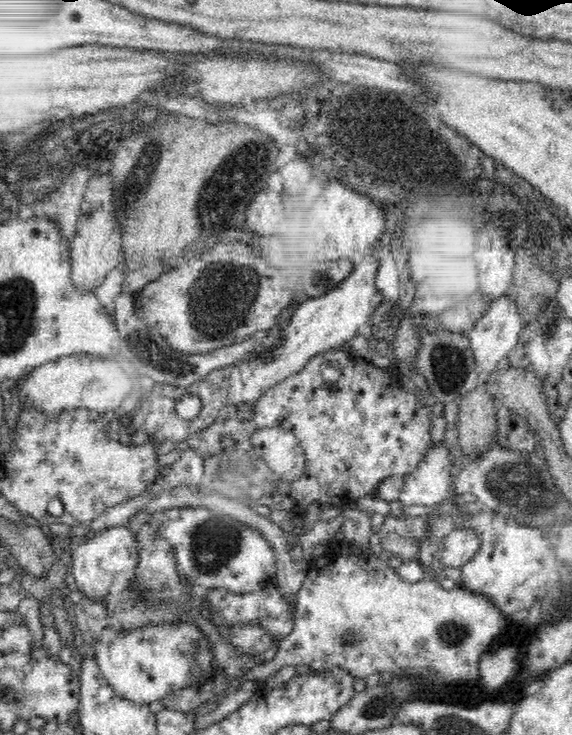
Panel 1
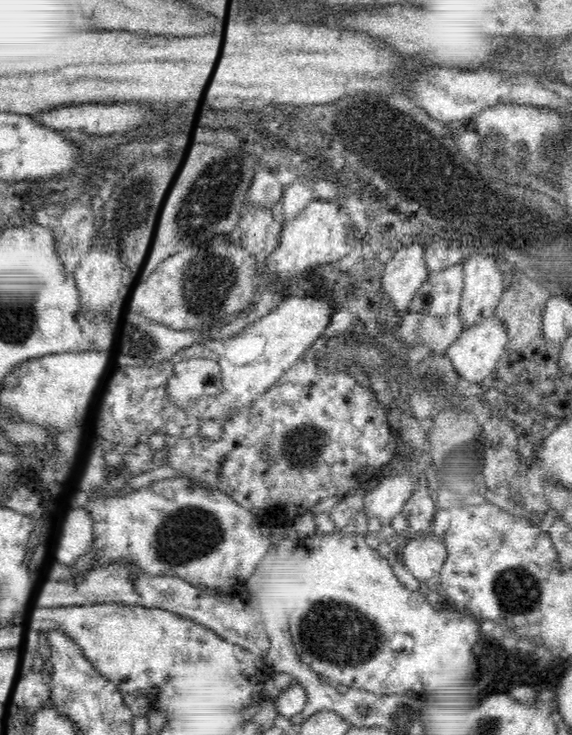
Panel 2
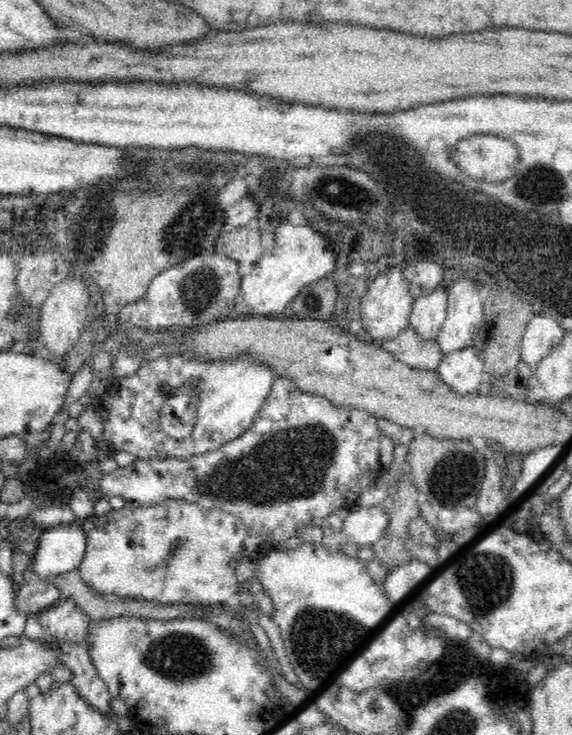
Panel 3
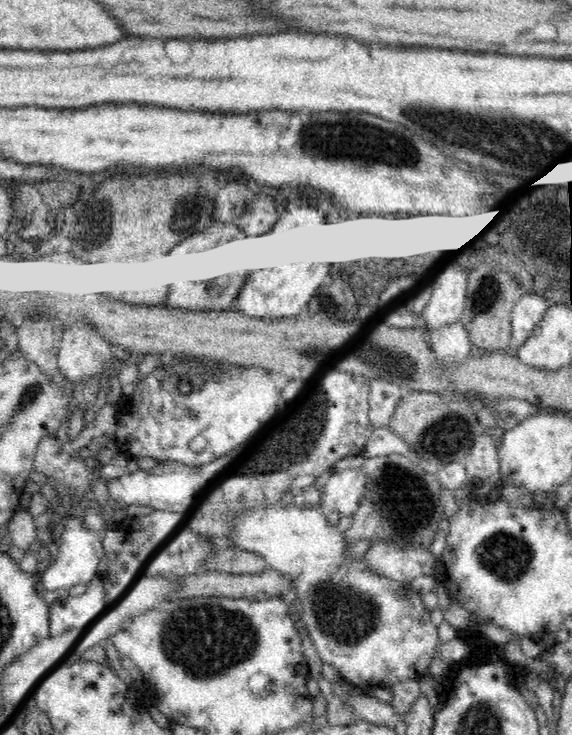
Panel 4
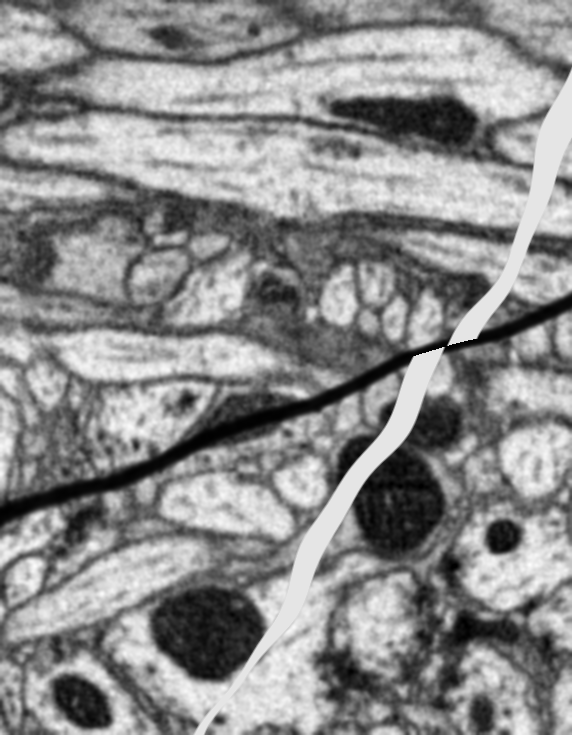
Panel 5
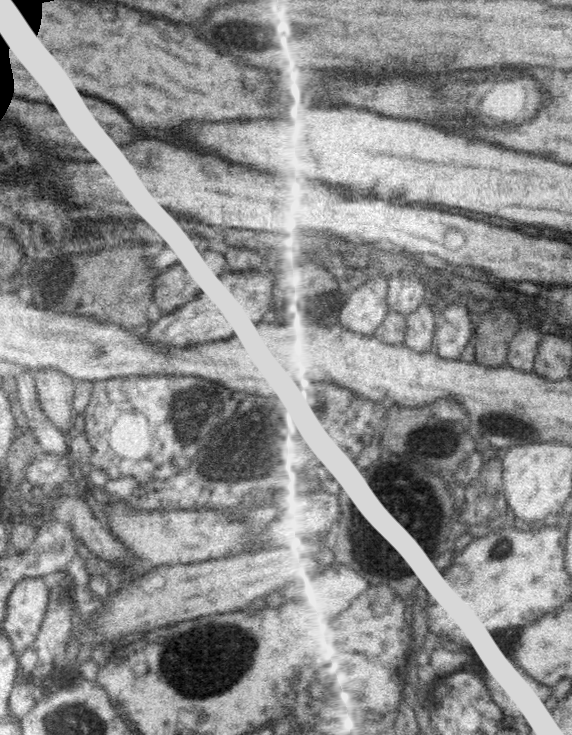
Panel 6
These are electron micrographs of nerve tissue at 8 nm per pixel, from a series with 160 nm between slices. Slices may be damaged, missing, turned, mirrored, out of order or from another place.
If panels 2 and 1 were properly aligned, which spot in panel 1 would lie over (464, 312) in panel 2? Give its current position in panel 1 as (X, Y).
(468, 315)

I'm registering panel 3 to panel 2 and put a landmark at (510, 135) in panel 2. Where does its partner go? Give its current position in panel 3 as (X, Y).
(502, 139)

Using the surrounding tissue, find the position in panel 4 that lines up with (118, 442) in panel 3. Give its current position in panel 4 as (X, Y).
(147, 441)

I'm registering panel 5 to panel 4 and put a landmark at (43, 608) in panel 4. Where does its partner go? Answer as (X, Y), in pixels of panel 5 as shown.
(8, 573)

